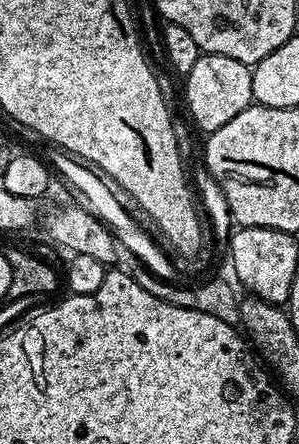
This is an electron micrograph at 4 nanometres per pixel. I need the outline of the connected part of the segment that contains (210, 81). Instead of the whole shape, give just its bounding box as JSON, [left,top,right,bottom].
[184,54,254,133]

